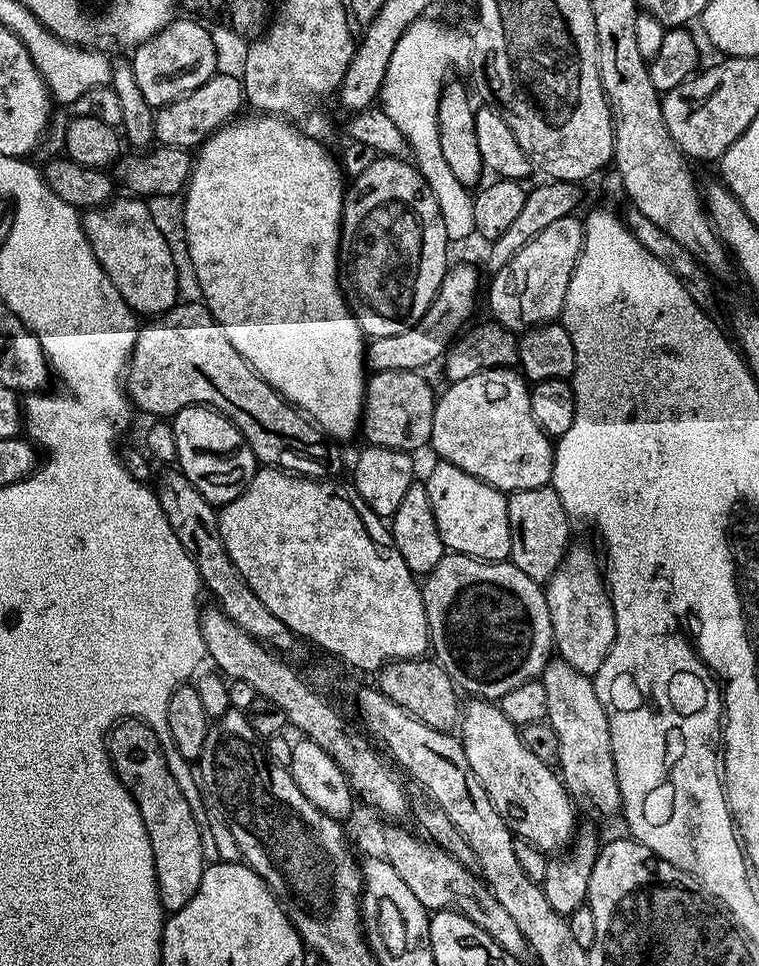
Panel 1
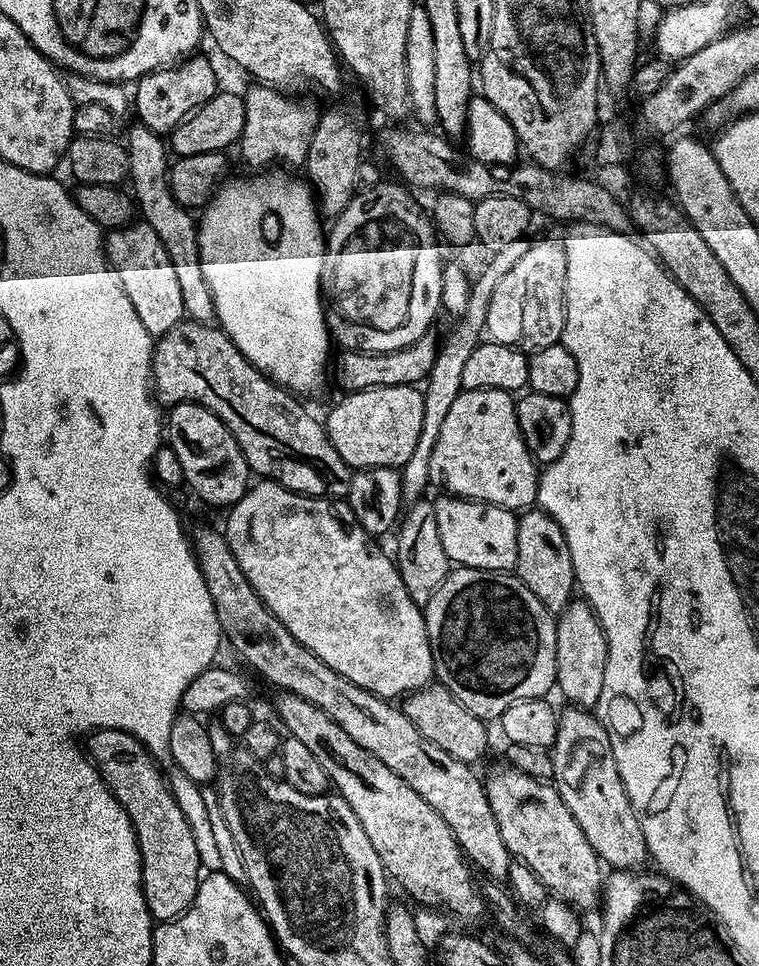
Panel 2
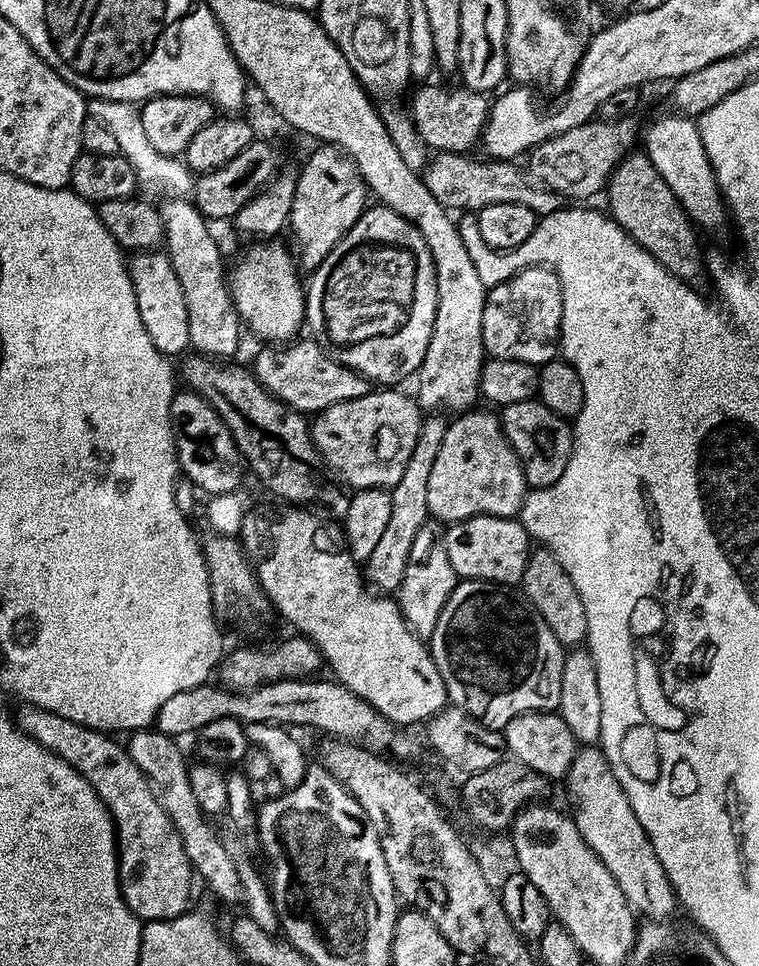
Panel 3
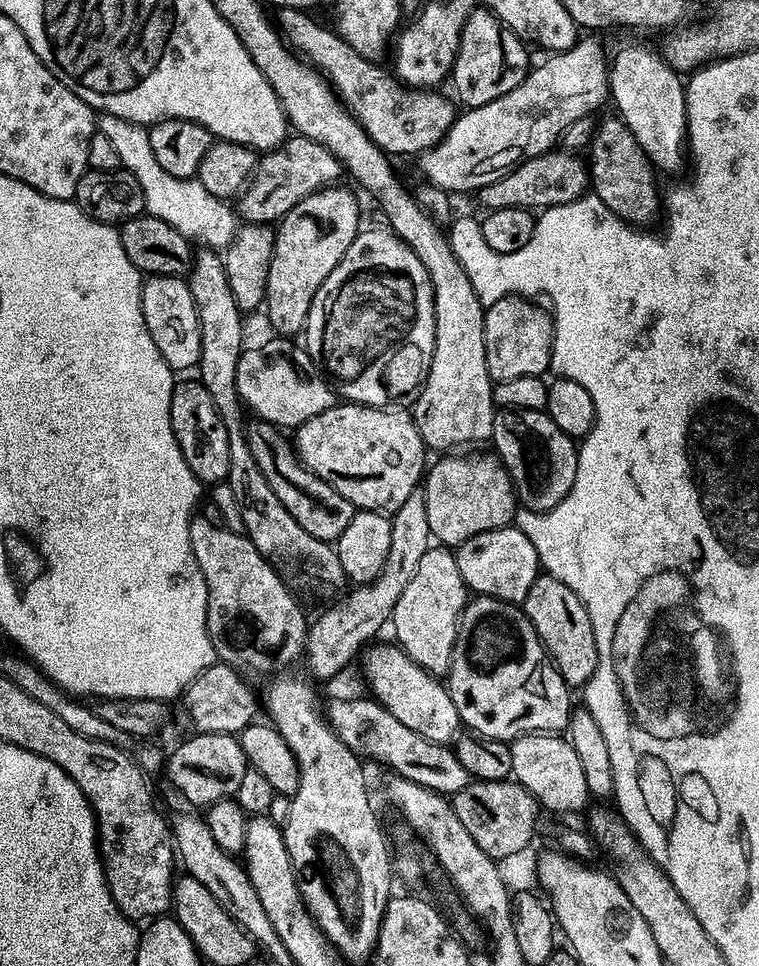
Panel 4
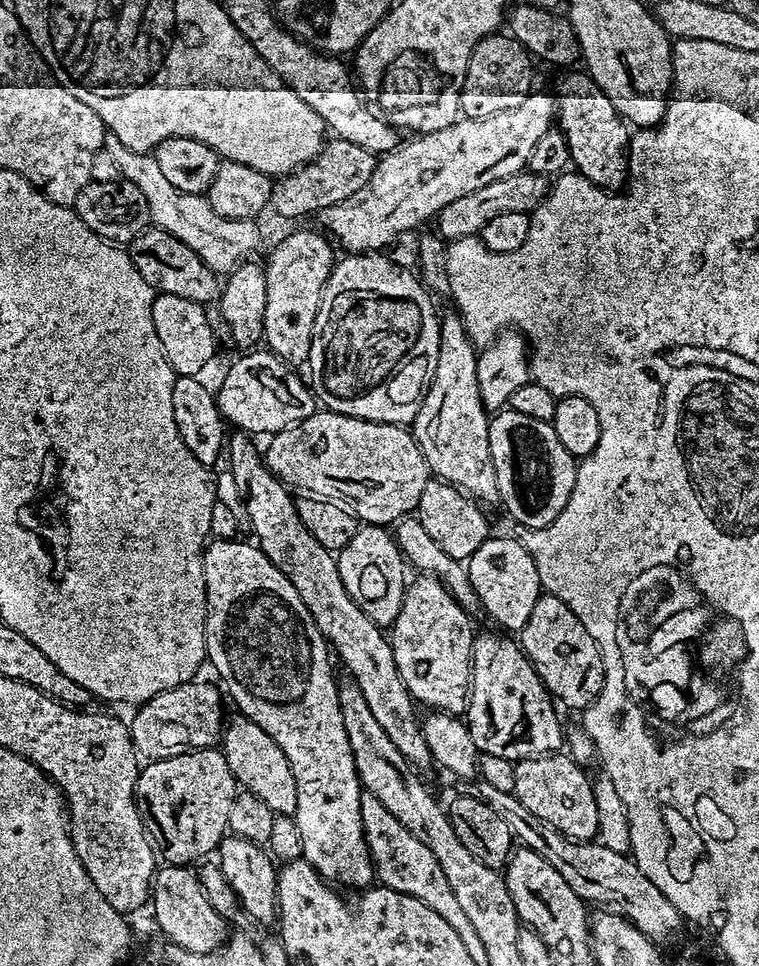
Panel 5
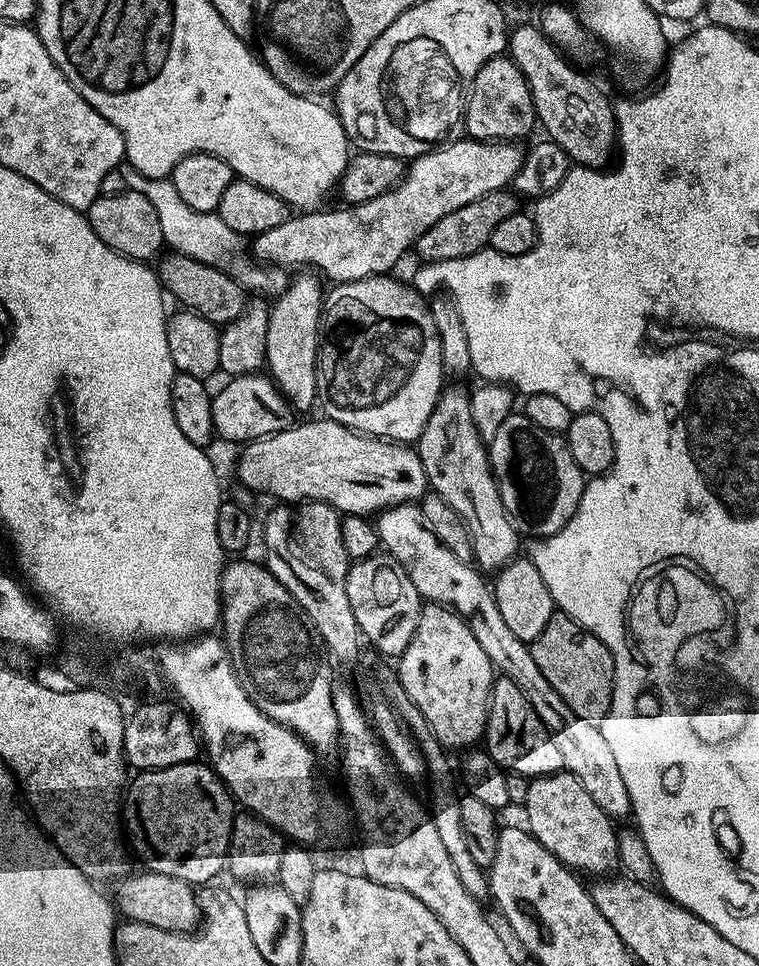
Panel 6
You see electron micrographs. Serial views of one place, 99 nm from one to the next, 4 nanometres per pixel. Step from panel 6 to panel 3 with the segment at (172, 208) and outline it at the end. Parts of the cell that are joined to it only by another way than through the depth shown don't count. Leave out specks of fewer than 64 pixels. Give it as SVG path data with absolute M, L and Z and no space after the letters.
M106 98L89 99L87 105L88 115L98 118L102 126L107 126L111 130L118 142L120 155L128 159L130 166L134 166L136 182L141 193L152 198L184 198L193 191L192 169L187 164L177 162L166 154L158 154L158 150L154 150L154 145L148 140L142 126L142 114L137 105L130 102L114 102Z

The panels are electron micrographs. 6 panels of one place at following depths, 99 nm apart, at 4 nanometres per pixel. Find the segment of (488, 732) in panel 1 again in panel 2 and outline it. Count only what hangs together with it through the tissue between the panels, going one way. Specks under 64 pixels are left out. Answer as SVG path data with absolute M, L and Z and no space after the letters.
M503 767L494 769L483 785L506 850L515 859L526 862L555 899L564 900L584 914L591 908L599 909L606 879L605 873L600 873L602 861L586 842L582 826L574 822L574 814L566 810L566 802L562 802L551 783L535 780L521 768Z

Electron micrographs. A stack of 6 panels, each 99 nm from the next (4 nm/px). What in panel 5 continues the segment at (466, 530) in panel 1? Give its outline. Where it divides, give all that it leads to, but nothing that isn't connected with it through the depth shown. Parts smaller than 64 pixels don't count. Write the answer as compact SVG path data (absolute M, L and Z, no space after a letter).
M496 536L486 539L478 550L466 561L470 584L480 599L480 608L488 611L488 616L505 633L519 634L526 626L526 618L534 611L534 602L542 594L538 566L528 552L528 547L519 539Z

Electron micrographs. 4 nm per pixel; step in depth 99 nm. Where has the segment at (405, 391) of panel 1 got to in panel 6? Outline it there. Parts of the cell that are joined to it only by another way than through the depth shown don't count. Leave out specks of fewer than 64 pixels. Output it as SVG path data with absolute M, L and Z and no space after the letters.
M319 419L312 420L309 424L297 423L286 430L275 432L272 436L263 436L261 440L249 440L239 449L237 478L250 491L273 496L276 500L284 500L280 502L321 500L341 514L365 518L379 514L386 508L393 508L395 504L419 501L425 495L428 479L420 461L419 451L375 436L365 436L363 432L354 432L336 420Z

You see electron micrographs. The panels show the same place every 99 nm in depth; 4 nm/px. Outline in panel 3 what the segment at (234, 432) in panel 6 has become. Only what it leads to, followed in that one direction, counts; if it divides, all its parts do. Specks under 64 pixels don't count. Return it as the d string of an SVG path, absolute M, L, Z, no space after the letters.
M311 338L293 339L279 346L264 346L256 356L256 380L272 396L301 414L319 414L343 400L362 398L370 390L370 381L327 355Z

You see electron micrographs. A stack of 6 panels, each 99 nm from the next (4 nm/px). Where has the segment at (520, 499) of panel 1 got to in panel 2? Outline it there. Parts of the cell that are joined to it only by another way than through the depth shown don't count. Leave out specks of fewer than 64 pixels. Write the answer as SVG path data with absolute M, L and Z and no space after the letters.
M528 510L517 519L518 530L518 558L516 559L515 575L546 606L546 610L553 614L564 611L566 605L574 599L576 575L570 558L570 546L566 542L566 534L550 514L543 510Z

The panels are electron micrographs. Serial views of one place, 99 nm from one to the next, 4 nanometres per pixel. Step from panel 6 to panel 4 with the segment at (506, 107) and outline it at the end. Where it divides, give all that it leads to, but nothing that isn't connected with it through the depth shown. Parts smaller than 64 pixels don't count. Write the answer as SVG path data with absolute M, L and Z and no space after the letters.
M477 6L464 23L456 61L452 64L450 85L456 91L455 99L469 109L486 106L486 102L510 94L510 90L522 83L530 71L527 50L525 42L505 28L491 9Z

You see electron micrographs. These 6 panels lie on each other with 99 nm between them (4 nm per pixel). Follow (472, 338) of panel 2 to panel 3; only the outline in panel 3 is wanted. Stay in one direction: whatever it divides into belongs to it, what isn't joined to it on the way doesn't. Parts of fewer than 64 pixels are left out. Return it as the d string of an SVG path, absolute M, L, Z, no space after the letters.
M440 414L429 415L420 425L418 441L402 474L391 491L390 521L385 527L374 553L364 562L364 574L367 581L380 588L382 592L394 592L404 580L406 562L409 561L410 548L413 546L414 535L430 518L427 503L427 479L430 478L431 467L438 456L439 447L448 429L447 419Z

